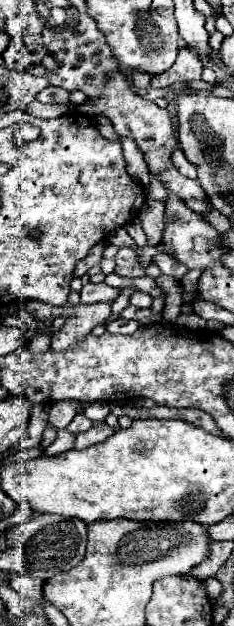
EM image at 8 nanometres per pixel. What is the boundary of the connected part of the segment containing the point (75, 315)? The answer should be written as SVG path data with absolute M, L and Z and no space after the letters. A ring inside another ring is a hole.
M97 302L97 304L77 304L59 308L61 314L67 314L67 322L59 328L53 336L51 348L53 350L67 350L77 340L85 338L95 324L105 324L111 314L111 302Z

